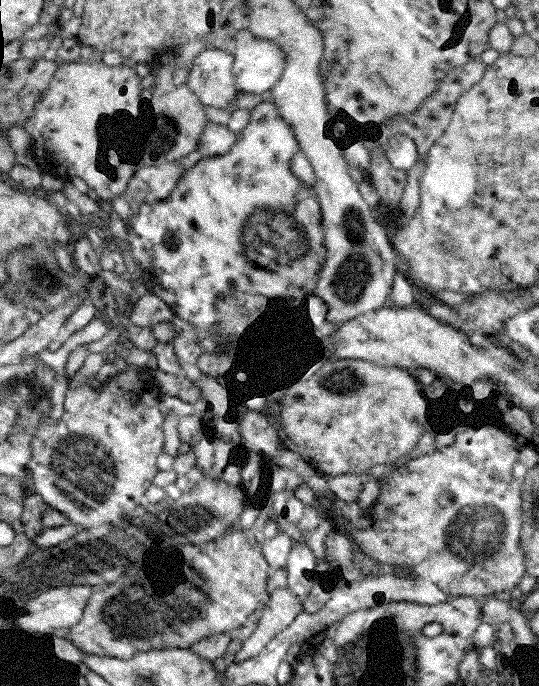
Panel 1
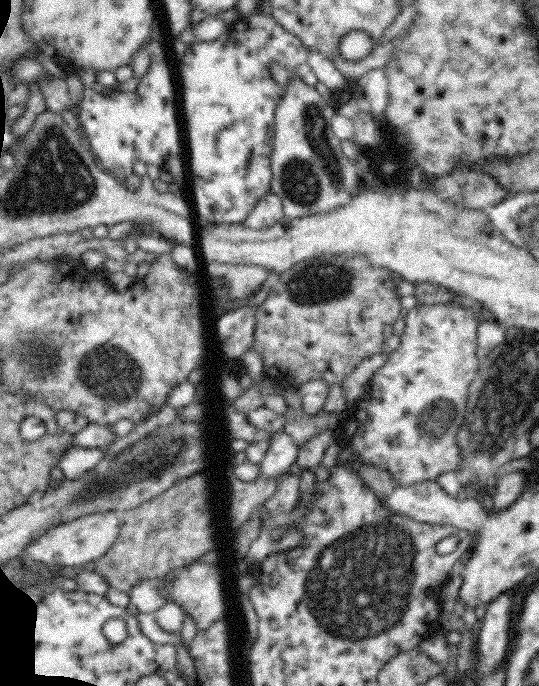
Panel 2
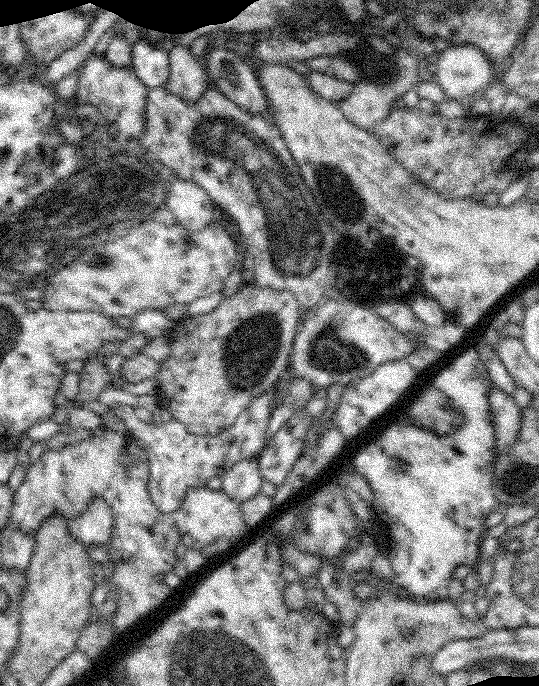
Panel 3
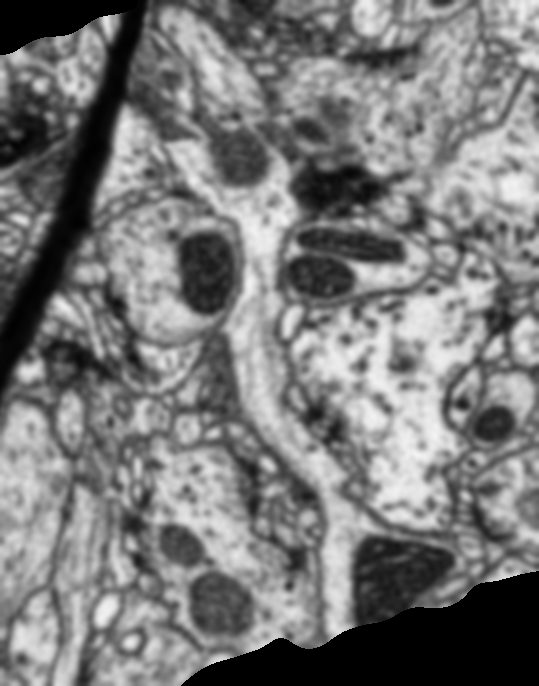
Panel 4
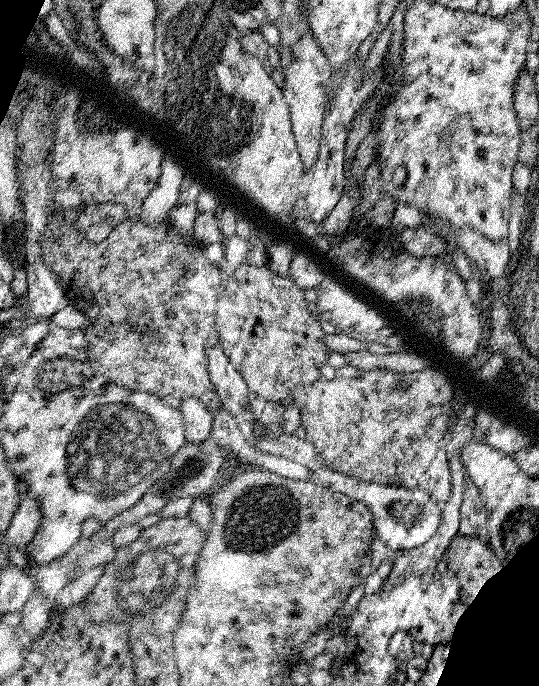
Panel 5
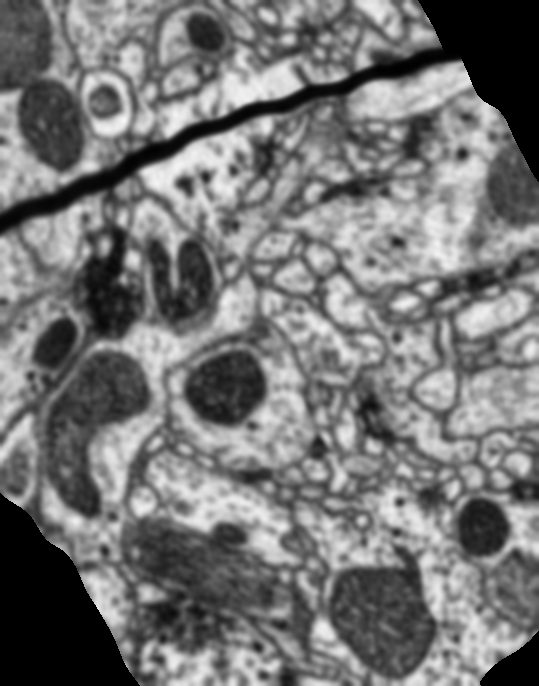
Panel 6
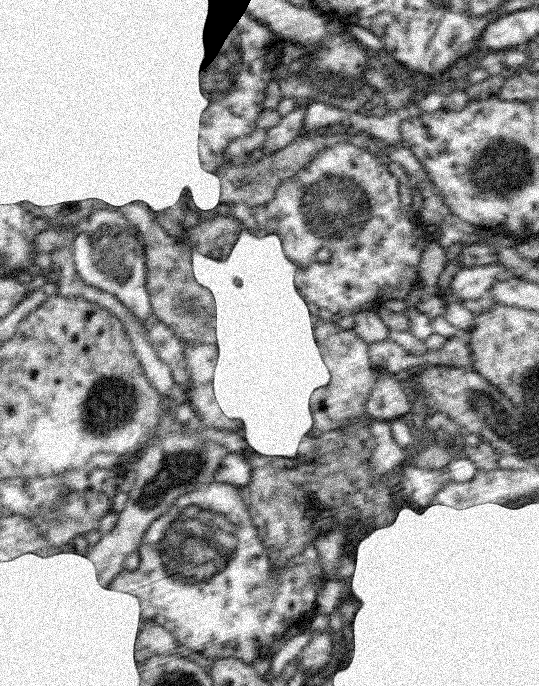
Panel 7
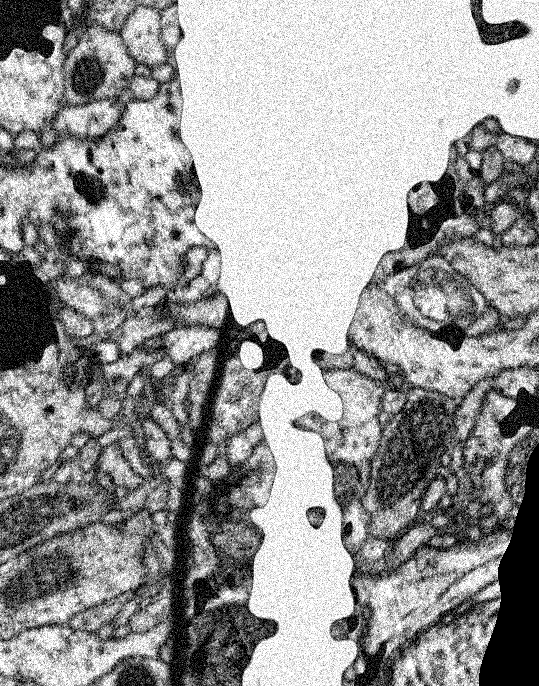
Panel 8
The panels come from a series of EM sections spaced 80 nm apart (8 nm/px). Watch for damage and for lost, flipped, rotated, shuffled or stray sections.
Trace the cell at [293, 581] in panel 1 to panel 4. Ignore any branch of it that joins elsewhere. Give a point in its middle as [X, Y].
[56, 304]

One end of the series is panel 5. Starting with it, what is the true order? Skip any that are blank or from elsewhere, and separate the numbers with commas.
5, 7, 1, 8, 2, 4, 6, 3

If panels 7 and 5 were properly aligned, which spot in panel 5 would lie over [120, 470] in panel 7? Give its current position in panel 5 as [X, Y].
[195, 515]

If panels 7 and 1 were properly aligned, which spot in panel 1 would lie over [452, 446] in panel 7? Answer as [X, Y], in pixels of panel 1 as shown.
[188, 461]

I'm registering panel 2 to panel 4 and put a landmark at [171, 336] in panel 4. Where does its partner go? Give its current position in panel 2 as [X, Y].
[267, 324]

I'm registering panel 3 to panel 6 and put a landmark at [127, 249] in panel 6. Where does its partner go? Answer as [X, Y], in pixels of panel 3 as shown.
[397, 302]

